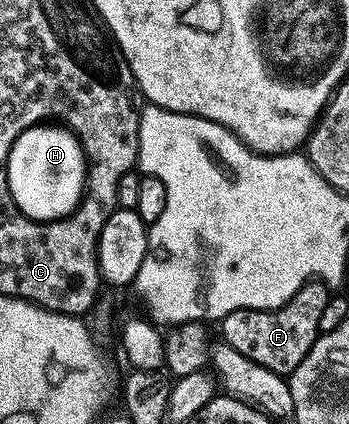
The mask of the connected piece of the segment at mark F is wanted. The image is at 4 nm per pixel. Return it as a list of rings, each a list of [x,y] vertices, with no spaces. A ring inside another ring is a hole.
[[[313,280],[283,310],[234,312],[223,320],[223,341],[230,348],[234,348],[234,352],[242,352],[242,356],[254,360],[254,364],[262,364],[262,368],[270,368],[270,372],[275,374],[290,376],[300,367],[302,360],[310,356],[314,344],[320,338],[322,312],[326,312],[329,297],[329,287],[323,281]]]

